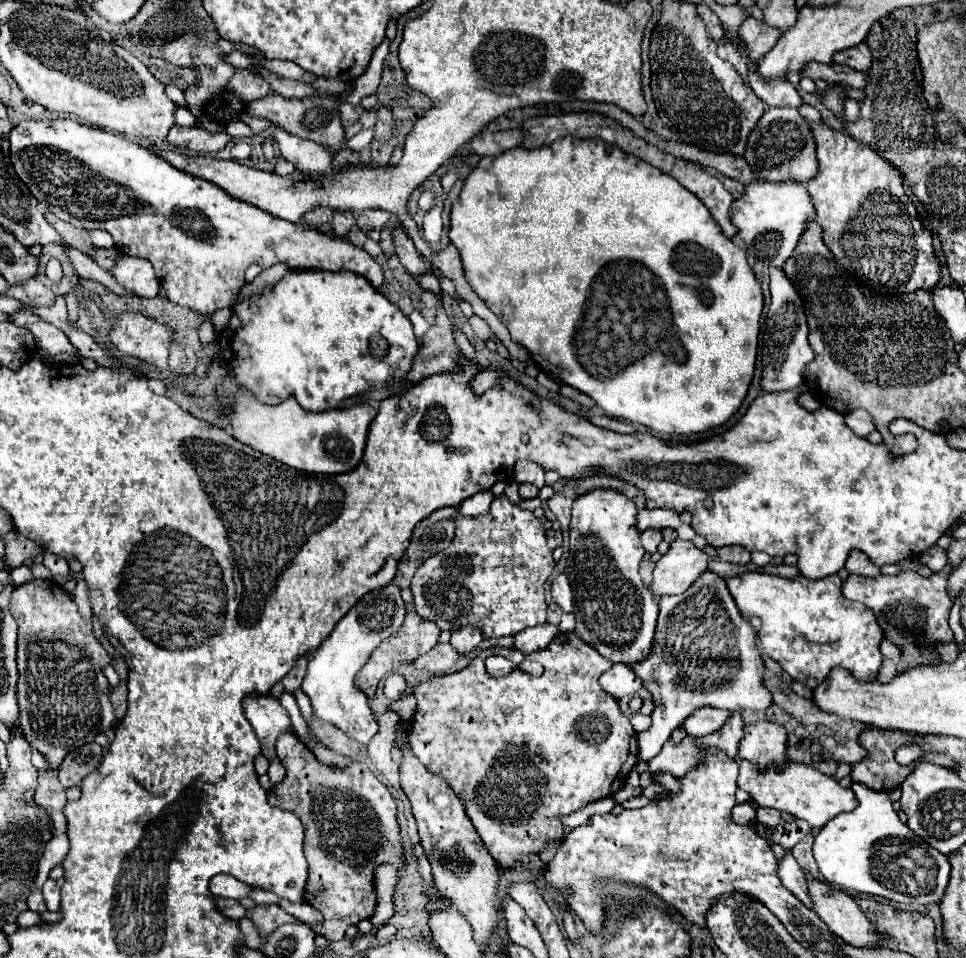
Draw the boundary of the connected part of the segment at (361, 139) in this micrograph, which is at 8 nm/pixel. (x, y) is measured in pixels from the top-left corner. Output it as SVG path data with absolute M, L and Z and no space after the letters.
M362 129L357 135L349 140L349 149L355 152L360 152L371 143L373 137L373 129Z

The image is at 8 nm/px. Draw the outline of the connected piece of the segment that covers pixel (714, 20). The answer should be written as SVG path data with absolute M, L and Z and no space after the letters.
M698 4L698 12L700 12L700 16L706 22L706 30L708 30L710 38L712 40L720 40L722 38L722 24L720 24L718 16L706 4Z

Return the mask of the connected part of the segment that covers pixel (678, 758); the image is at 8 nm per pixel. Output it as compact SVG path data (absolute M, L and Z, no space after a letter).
M686 736L682 740L682 744L678 744L678 746L668 740L664 744L662 752L648 762L648 770L650 772L666 770L672 776L684 776L684 772L688 772L688 768L692 768L692 764L696 764L696 752L700 752L700 748L696 748L696 744L698 744L698 740L690 740L690 736Z

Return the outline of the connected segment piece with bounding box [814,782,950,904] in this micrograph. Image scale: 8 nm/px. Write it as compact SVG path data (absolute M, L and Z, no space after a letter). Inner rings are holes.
M856 782L854 786L860 802L858 808L834 816L816 834L814 858L818 862L824 880L836 888L882 896L886 900L894 900L900 904L940 902L950 880L948 856L916 840L916 834L906 824L902 824L898 820L898 814L892 810L892 800L888 792L876 792ZM894 836L908 840L910 844L901 844L900 849L910 856L894 858L899 854L899 846L894 844Z

